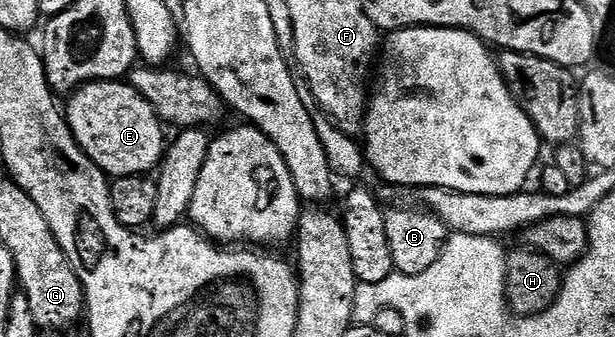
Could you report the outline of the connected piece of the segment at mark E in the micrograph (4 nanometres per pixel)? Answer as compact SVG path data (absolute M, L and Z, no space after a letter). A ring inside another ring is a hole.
M121 80L92 81L83 85L81 89L74 90L69 101L70 106L65 106L64 109L66 123L74 132L79 147L102 168L103 173L111 178L140 177L153 174L161 166L168 148L167 138L162 138L163 122L153 107L128 83Z

